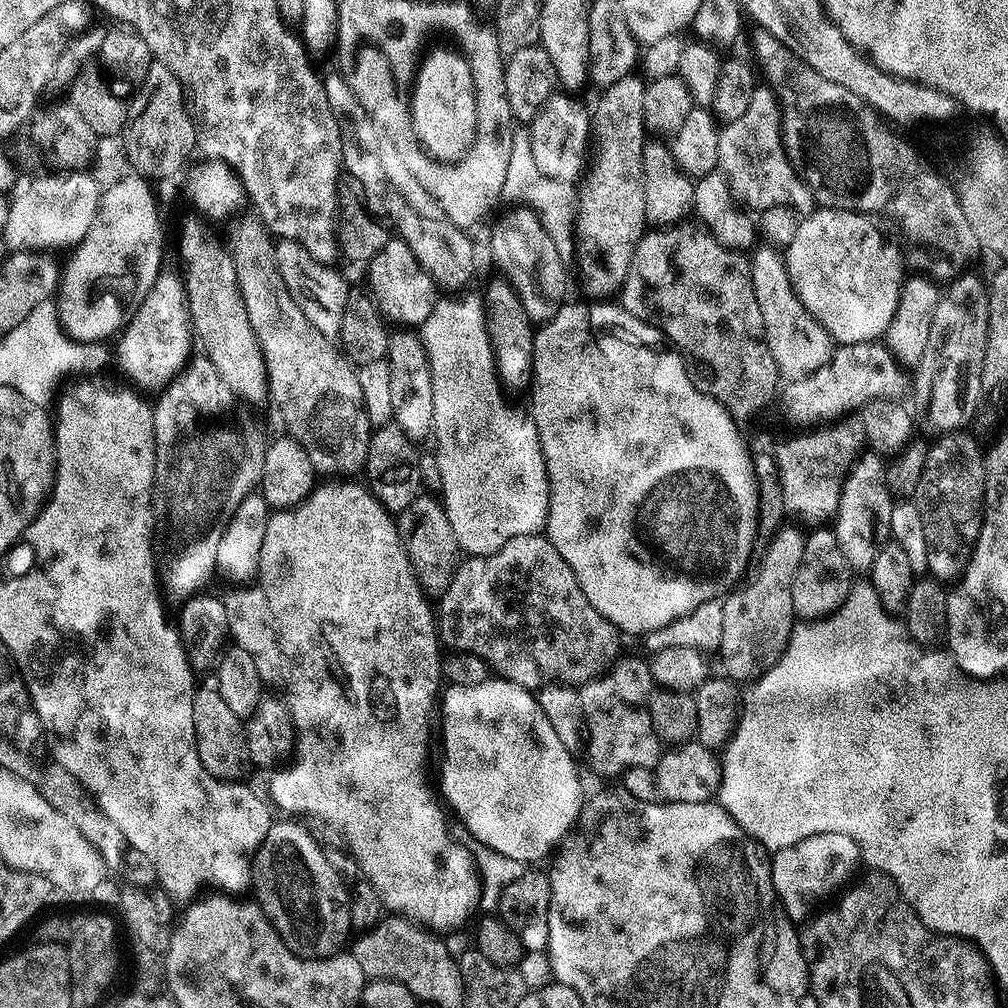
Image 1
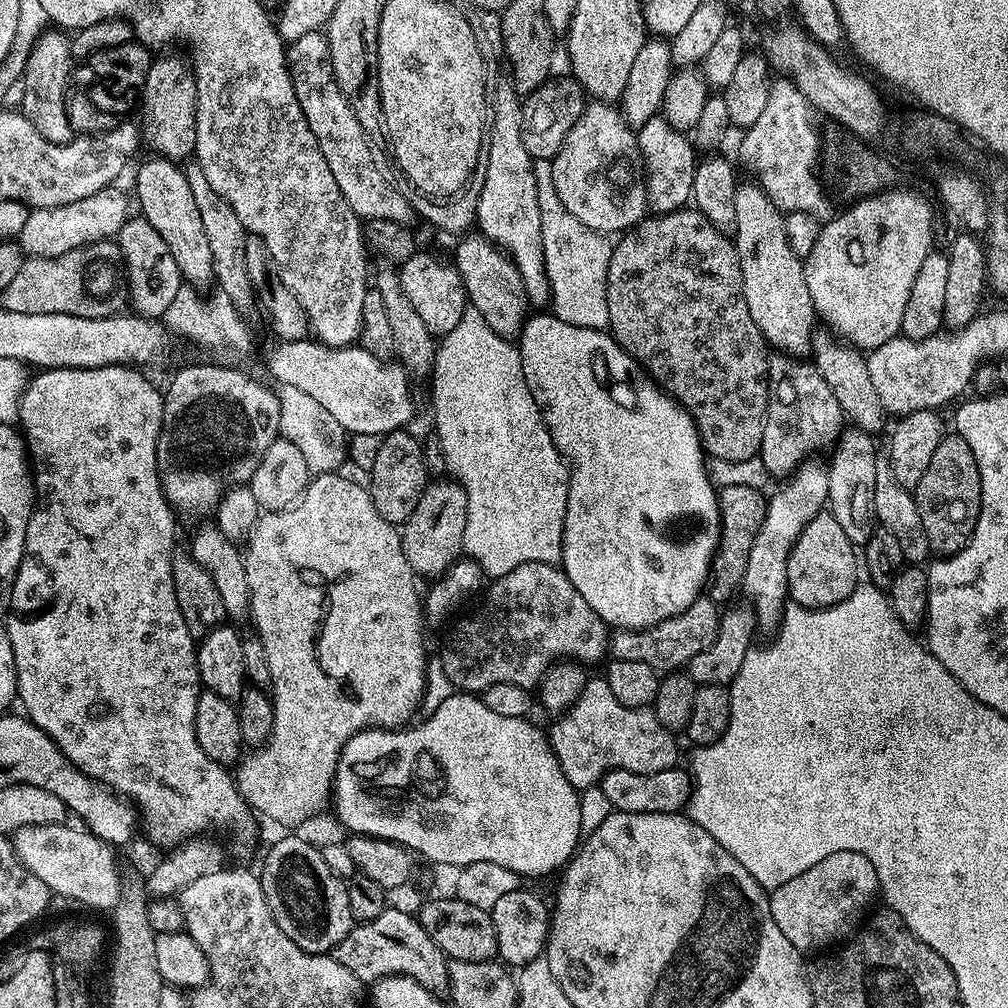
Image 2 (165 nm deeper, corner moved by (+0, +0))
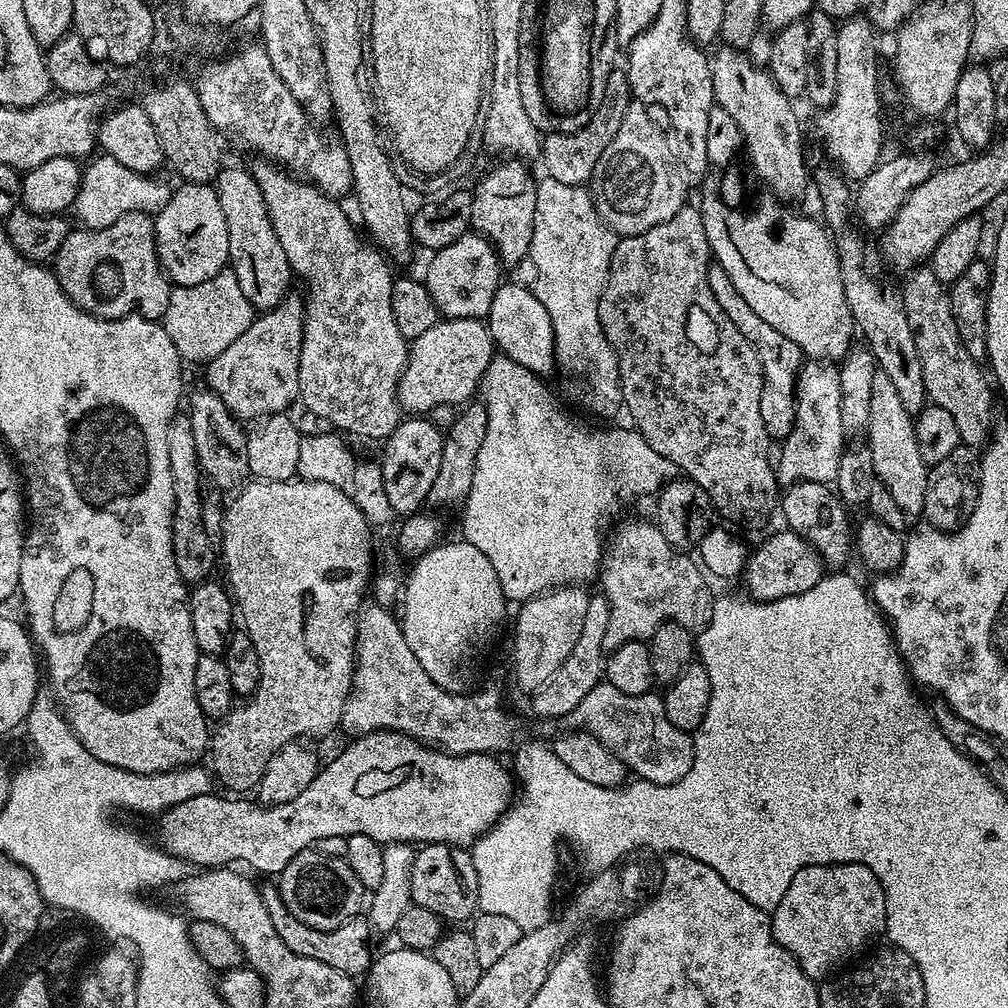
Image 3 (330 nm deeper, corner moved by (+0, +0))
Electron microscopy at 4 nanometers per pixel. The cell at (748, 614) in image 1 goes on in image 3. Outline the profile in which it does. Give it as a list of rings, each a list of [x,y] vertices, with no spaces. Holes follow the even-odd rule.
[[[832,362],[805,363],[796,377],[796,417],[790,434],[782,442],[782,462],[776,468],[776,483],[781,486],[798,482],[831,485],[846,449],[844,439],[839,367]]]

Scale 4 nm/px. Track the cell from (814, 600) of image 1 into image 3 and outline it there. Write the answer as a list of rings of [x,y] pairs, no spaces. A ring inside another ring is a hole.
[[[798,482],[787,485],[778,500],[778,508],[784,511],[784,520],[789,529],[797,532],[832,570],[840,570],[854,552],[854,528],[848,525],[849,509],[845,507],[837,493],[829,485],[818,482]]]

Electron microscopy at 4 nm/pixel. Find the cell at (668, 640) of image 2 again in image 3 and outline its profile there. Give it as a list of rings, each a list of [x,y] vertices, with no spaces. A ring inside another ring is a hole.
[[[628,520],[617,526],[612,548],[603,549],[598,577],[599,591],[610,606],[610,623],[602,641],[606,654],[631,640],[651,640],[654,630],[667,620],[681,624],[693,634],[707,626],[712,617],[714,595],[708,589],[705,573],[688,555],[687,551],[668,544],[655,523]]]

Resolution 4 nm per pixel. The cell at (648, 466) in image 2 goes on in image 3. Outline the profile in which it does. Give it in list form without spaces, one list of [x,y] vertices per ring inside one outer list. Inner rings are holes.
[[[501,283],[500,289],[494,294],[494,302],[490,302],[486,323],[493,345],[514,362],[526,366],[541,378],[547,377],[546,374],[551,368],[557,367],[550,314],[546,314],[546,306],[538,302],[531,287]]]

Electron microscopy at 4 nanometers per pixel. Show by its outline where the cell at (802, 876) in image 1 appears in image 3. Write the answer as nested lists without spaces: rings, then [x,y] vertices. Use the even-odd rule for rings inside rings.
[[[819,864],[800,868],[794,874],[782,902],[770,913],[774,938],[798,962],[800,969],[813,982],[823,982],[845,966],[875,936],[883,937],[886,926],[886,898],[876,875],[861,864]]]

